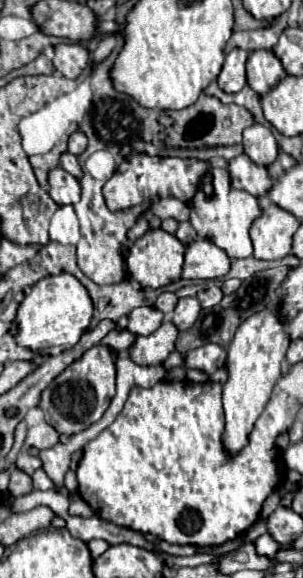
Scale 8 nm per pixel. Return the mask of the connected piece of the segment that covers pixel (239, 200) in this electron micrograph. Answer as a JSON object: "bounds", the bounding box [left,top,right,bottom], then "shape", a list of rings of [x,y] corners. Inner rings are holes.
{"bounds":[189,164,261,258],"shape":[[[209,164],[207,174],[211,176],[213,194],[207,196],[203,192],[203,184],[199,182],[197,192],[191,200],[191,218],[189,218],[189,222],[195,228],[199,240],[213,242],[215,246],[223,248],[229,254],[229,258],[249,258],[253,254],[249,228],[261,216],[259,200],[255,196],[243,192],[243,190],[233,190],[227,168],[217,168],[217,166]]]}

